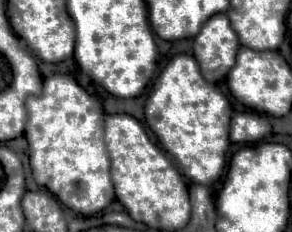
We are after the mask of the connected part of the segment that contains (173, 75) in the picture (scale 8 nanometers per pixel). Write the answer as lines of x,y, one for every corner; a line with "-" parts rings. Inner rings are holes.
176,55
164,67
146,99
144,117
164,151
186,171
194,183
212,185
222,177
226,167
226,151
230,145
228,127
232,107
216,85
202,79
194,57

